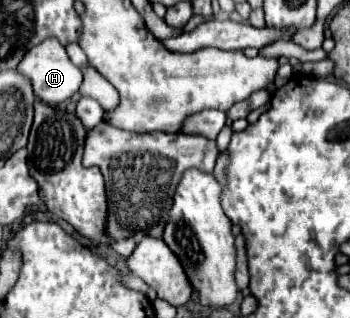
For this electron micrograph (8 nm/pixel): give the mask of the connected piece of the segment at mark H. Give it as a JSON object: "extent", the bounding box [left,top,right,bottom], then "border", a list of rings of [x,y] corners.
{"extent":[16,38,82,106],"border":[[[48,38],[42,44],[30,48],[24,54],[24,58],[22,58],[22,62],[18,64],[16,70],[20,74],[24,74],[24,78],[30,80],[32,90],[36,92],[38,100],[42,100],[48,106],[58,106],[60,102],[72,98],[78,92],[80,84],[82,84],[82,72],[80,72],[80,68],[70,62],[64,46],[56,38]]]}

